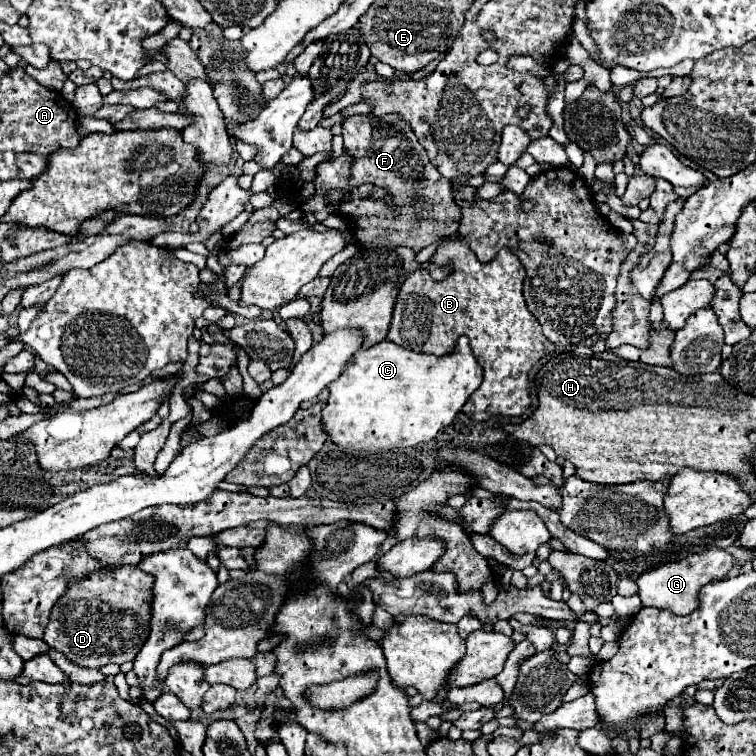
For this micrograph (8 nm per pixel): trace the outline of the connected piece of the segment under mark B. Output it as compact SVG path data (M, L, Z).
M442 238L434 256L430 258L436 266L450 266L452 272L436 282L432 280L430 272L426 268L420 268L412 272L404 284L400 286L392 324L388 330L388 340L392 340L398 346L406 348L418 348L426 354L446 354L454 348L454 340L458 336L468 336L470 348L484 368L484 380L480 388L470 396L470 400L464 404L464 412L472 420L486 420L488 416L520 416L530 406L530 390L528 390L528 372L536 360L542 356L554 352L554 344L542 334L542 326L536 322L536 318L526 308L524 296L522 296L522 284L524 284L524 268L518 258L514 258L514 252L510 248L502 248L494 260L480 262L476 254L470 250L470 246L456 238Z

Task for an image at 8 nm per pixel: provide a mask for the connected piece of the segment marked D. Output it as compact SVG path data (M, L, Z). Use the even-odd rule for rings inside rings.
M118 566L70 584L68 592L54 604L42 640L80 668L100 670L106 664L120 666L134 660L150 632L150 582L150 574L142 574L142 570Z

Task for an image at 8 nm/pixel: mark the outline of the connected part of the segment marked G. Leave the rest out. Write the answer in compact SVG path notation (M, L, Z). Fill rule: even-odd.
M708 548L700 554L690 554L688 558L680 560L680 562L668 562L668 564L660 564L656 568L650 568L646 572L642 572L636 580L638 584L638 596L642 598L644 606L656 606L656 608L666 608L674 614L690 614L696 608L696 596L698 590L706 584L706 582L714 582L720 580L728 574L728 570L732 568L732 556L722 550L722 548Z

